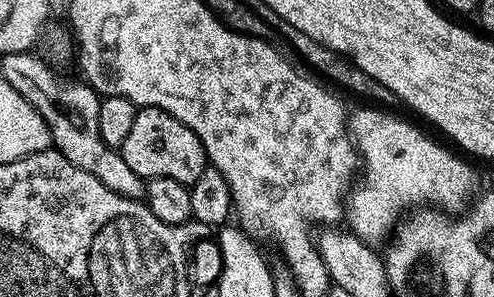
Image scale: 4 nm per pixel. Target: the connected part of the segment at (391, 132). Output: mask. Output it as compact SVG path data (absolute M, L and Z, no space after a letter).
M373 107L357 108L354 112L352 109L347 120L349 135L363 167L345 201L344 219L349 220L348 231L366 242L384 241L402 213L414 206L460 209L470 199L469 191L473 188L468 159L452 156L443 145L436 144L403 117L384 112L384 107Z

